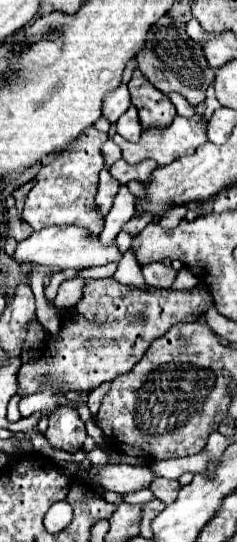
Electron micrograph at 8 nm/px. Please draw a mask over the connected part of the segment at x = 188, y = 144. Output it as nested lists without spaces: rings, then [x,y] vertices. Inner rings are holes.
[[[197,112],[193,118],[183,118],[183,116],[175,116],[173,124],[167,126],[167,128],[151,128],[151,130],[145,130],[141,134],[141,140],[137,144],[131,144],[122,138],[119,134],[115,134],[113,141],[120,146],[122,158],[125,158],[127,162],[135,164],[135,162],[143,162],[147,158],[155,160],[159,166],[165,166],[165,164],[171,164],[175,162],[177,158],[183,158],[187,154],[193,154],[203,142],[207,142],[207,132],[205,132],[205,122],[201,118],[201,114]]]

